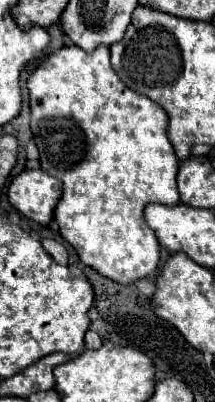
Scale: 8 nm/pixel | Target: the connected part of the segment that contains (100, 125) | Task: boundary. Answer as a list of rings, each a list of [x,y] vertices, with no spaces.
[[[63,46],[59,50],[55,50],[53,54],[49,54],[27,78],[27,90],[29,90],[29,108],[31,108],[31,132],[33,132],[33,140],[39,148],[39,162],[41,162],[41,170],[57,176],[63,180],[63,196],[55,206],[55,222],[59,224],[59,232],[61,236],[75,248],[77,256],[81,258],[83,264],[91,266],[95,272],[99,272],[105,278],[111,278],[119,284],[131,284],[139,278],[149,278],[155,276],[159,270],[159,242],[155,238],[155,232],[145,224],[143,220],[143,208],[151,202],[157,204],[169,204],[175,206],[179,204],[179,192],[177,192],[177,184],[175,184],[175,176],[177,176],[177,168],[179,168],[179,158],[175,156],[173,146],[169,144],[167,138],[167,114],[161,106],[157,106],[153,100],[149,100],[143,94],[137,94],[133,90],[129,90],[119,76],[113,72],[111,62],[109,62],[109,48],[107,46],[97,46],[97,50],[93,54],[87,54],[85,50],[81,50],[79,46]]]

